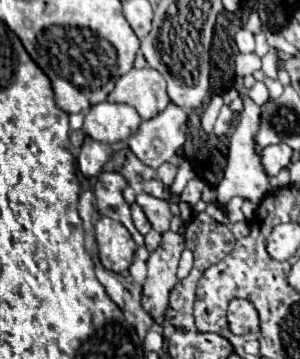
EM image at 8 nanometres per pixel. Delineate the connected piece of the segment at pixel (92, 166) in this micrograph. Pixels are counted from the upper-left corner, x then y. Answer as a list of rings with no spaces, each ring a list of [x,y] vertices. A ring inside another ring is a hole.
[[[86,138],[82,148],[80,148],[80,154],[78,154],[78,168],[80,168],[80,172],[86,178],[98,176],[102,166],[108,162],[110,154],[112,152],[110,152],[108,144],[102,144],[102,142],[96,142],[92,138]]]

